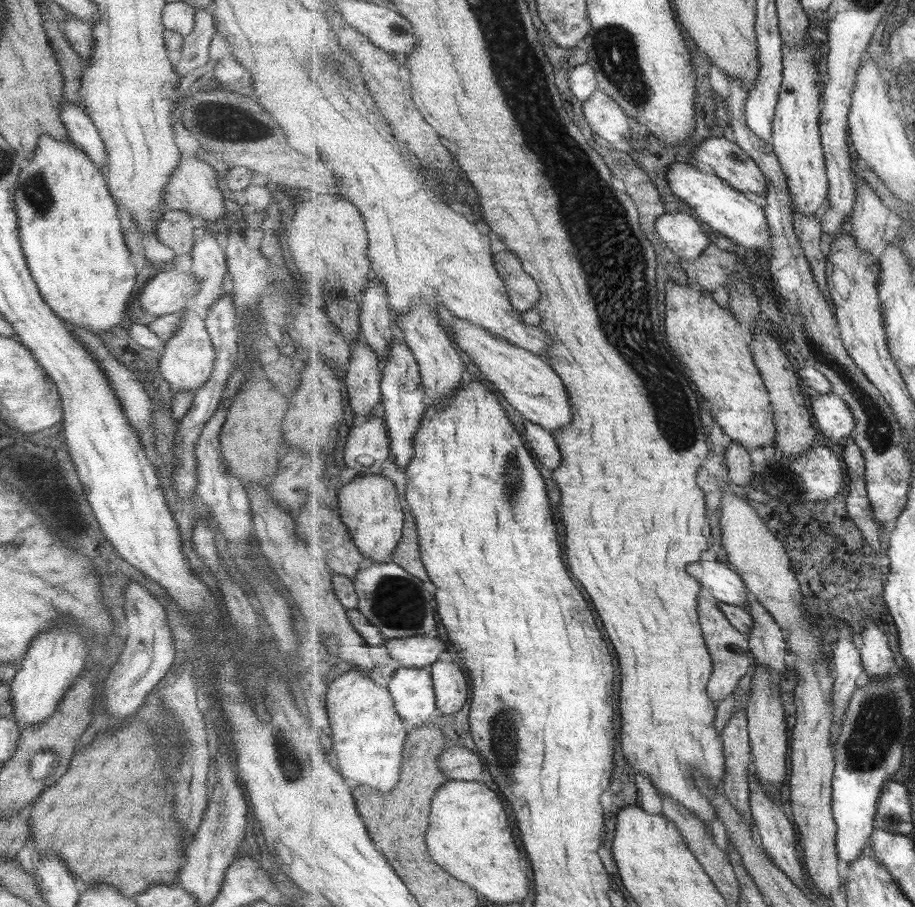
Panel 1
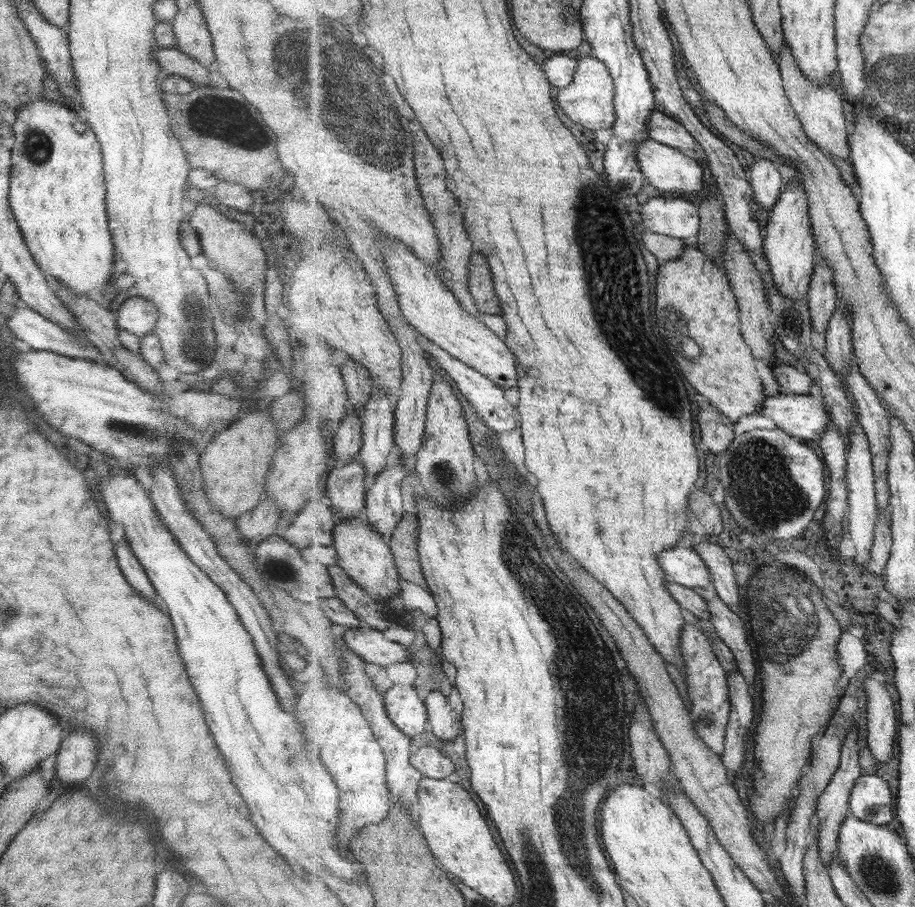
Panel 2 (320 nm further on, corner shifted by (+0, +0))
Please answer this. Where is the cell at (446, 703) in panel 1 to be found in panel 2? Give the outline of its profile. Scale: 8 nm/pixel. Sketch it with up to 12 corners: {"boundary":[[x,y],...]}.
{"boundary":[[440,691],[426,697],[431,732],[448,747],[462,737],[462,716]]}

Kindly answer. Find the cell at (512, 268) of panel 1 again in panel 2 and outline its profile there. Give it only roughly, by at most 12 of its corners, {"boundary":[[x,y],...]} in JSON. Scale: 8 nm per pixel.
{"boundary":[[477,251],[469,286],[481,314],[502,314],[488,259]]}

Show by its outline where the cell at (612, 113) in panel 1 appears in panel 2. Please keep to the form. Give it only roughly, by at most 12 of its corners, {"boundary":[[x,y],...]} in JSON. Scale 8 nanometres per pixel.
{"boundary":[[592,55],[578,59],[556,104],[591,131],[614,128],[615,81]]}

